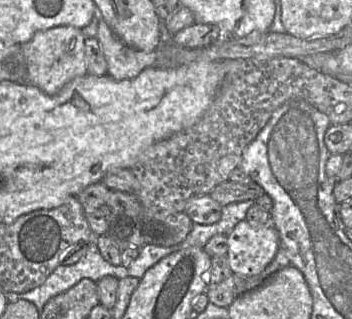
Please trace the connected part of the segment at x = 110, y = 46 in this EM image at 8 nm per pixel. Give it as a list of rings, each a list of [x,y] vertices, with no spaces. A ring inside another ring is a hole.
[[[103,19],[98,22],[96,37],[107,62],[107,75],[116,80],[138,76],[157,58],[156,50],[144,52],[124,44]]]

